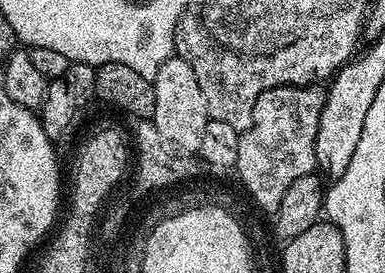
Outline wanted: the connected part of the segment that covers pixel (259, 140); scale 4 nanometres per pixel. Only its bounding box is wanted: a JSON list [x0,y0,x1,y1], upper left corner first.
[234,83,325,215]

